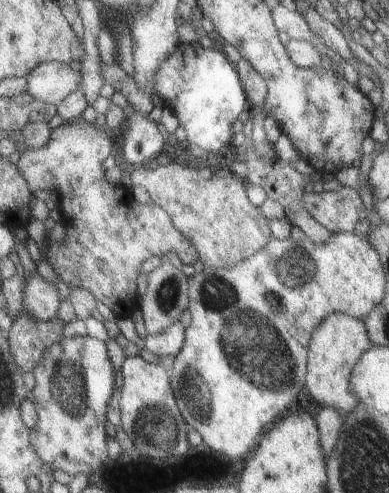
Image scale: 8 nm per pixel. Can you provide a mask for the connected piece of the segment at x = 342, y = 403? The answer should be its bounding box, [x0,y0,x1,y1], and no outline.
[305,313,371,417]

